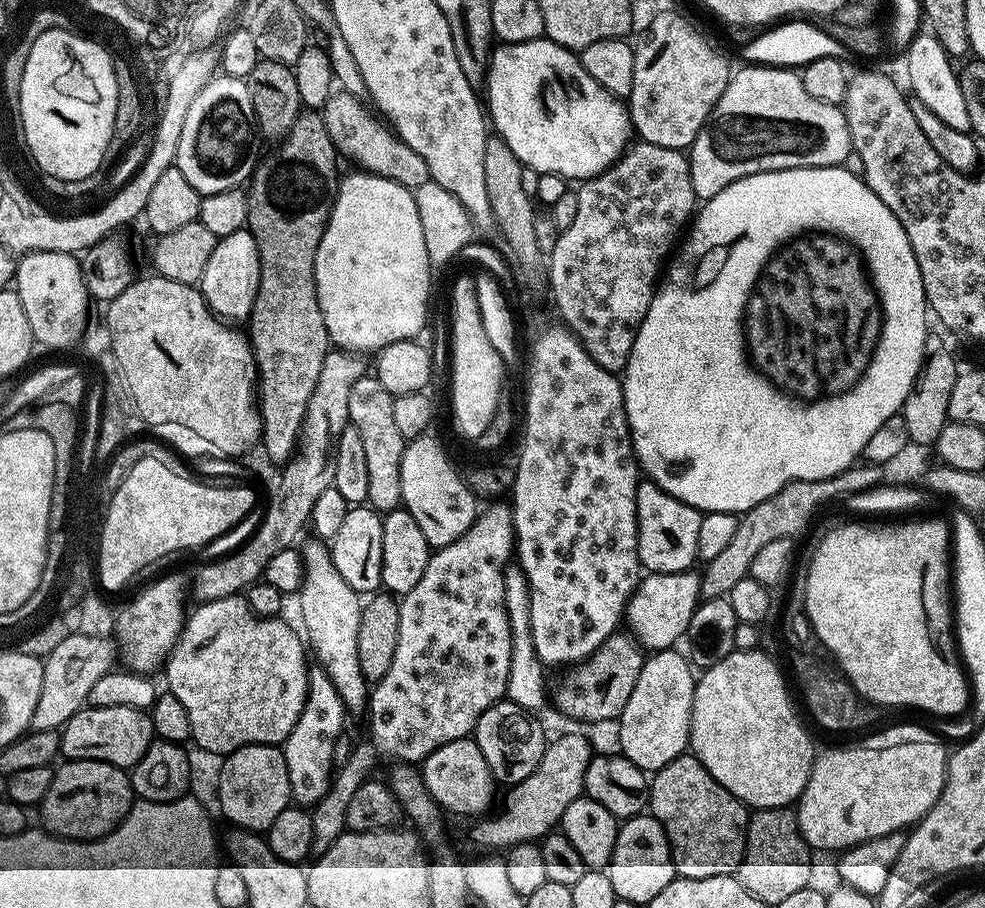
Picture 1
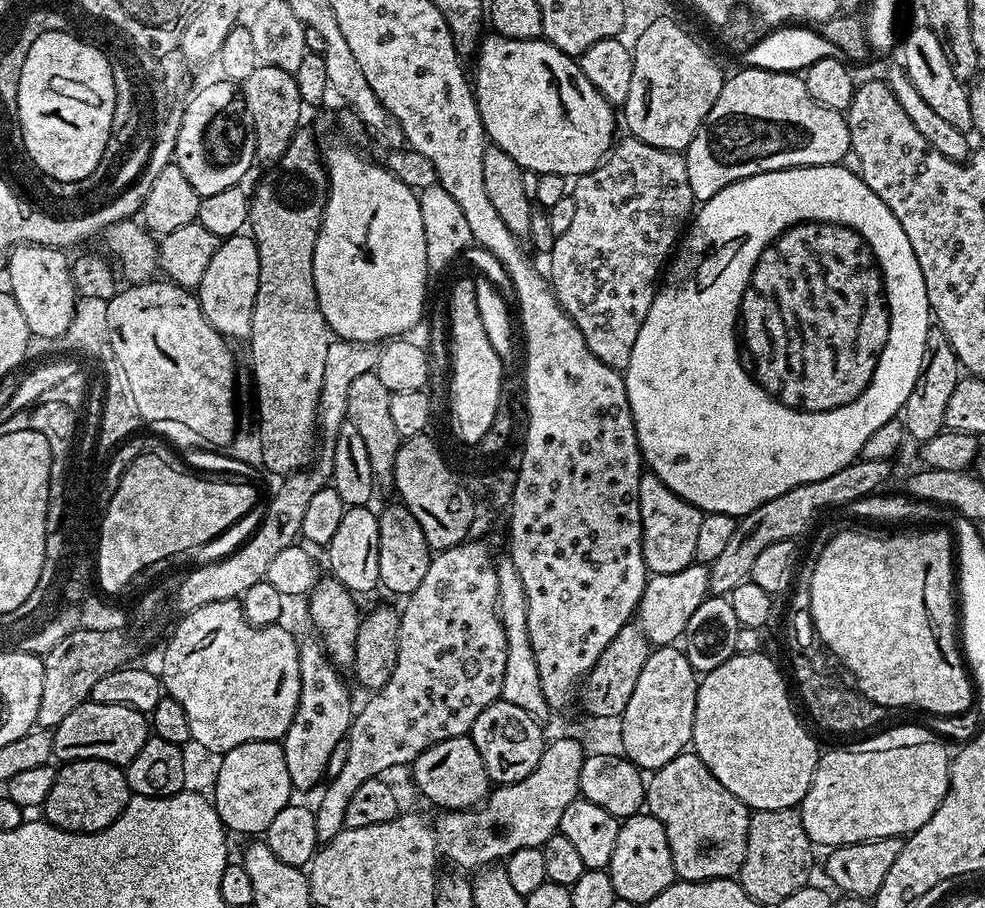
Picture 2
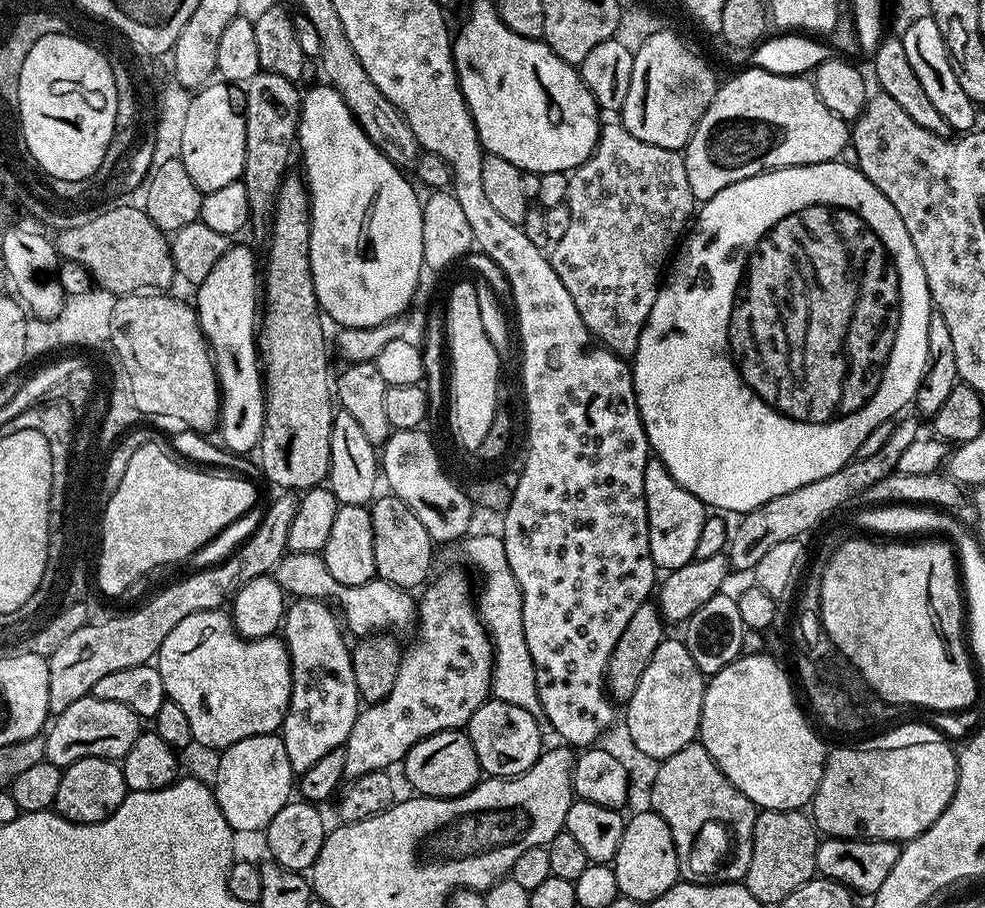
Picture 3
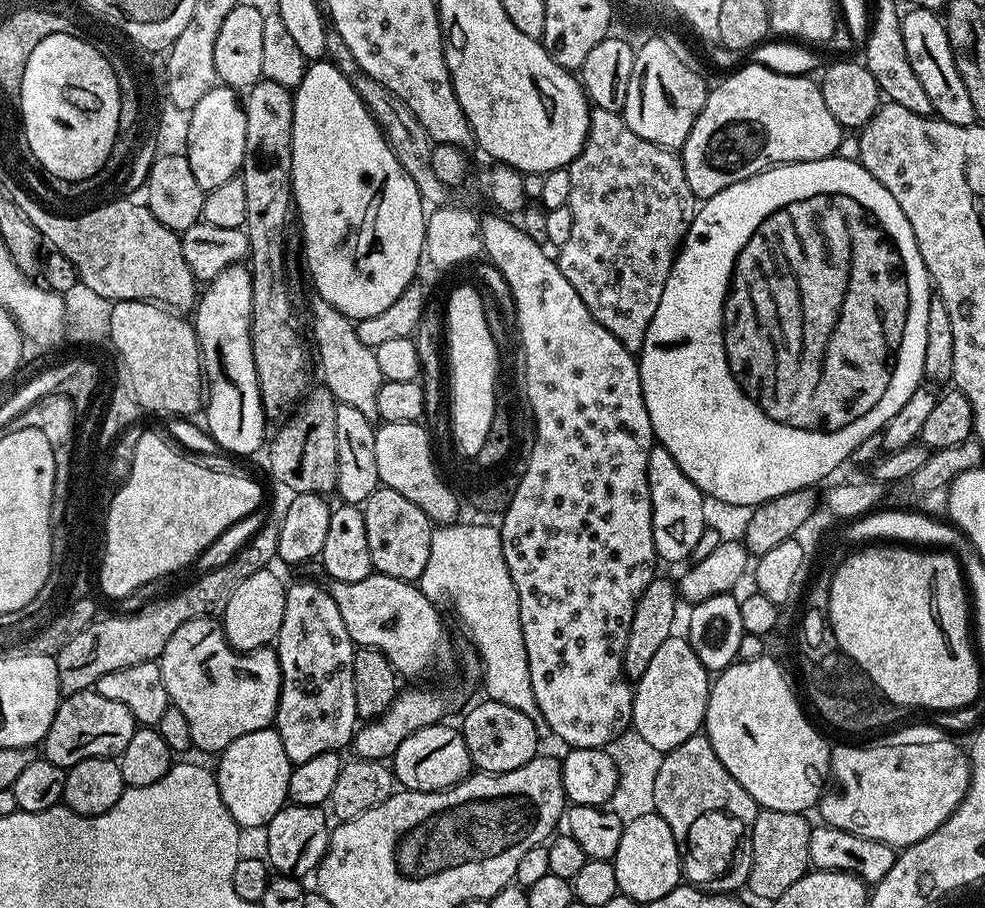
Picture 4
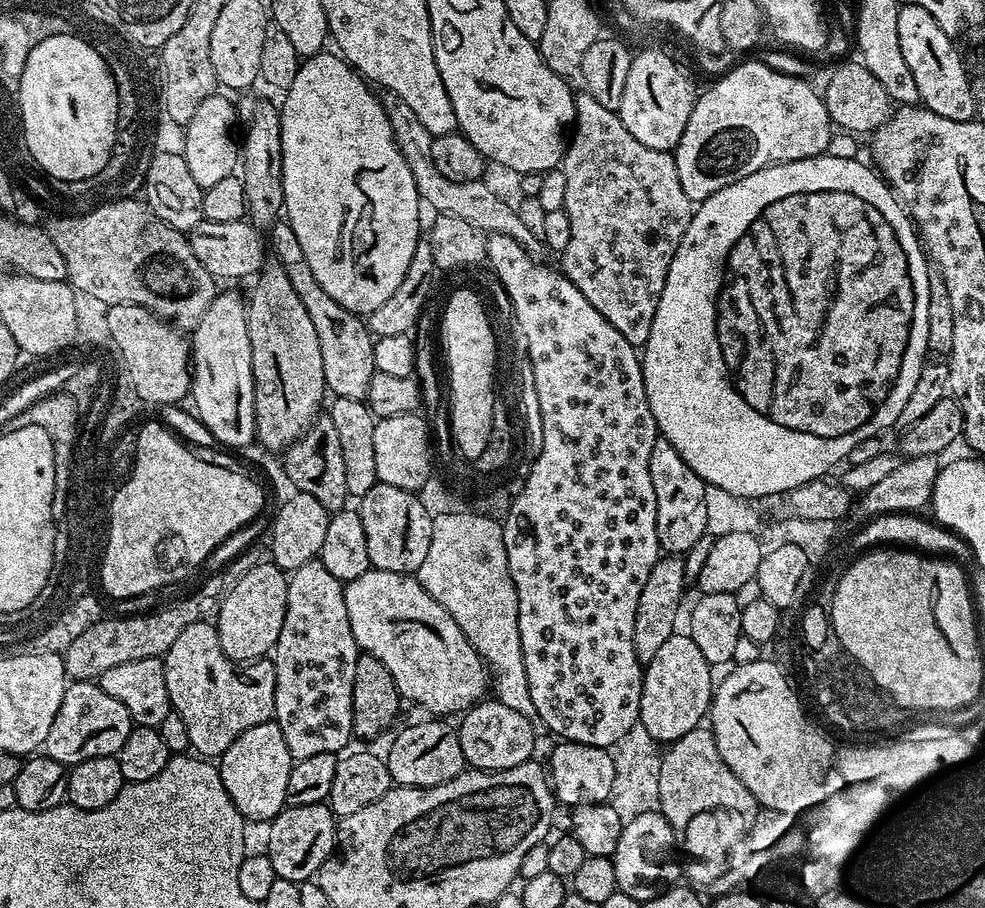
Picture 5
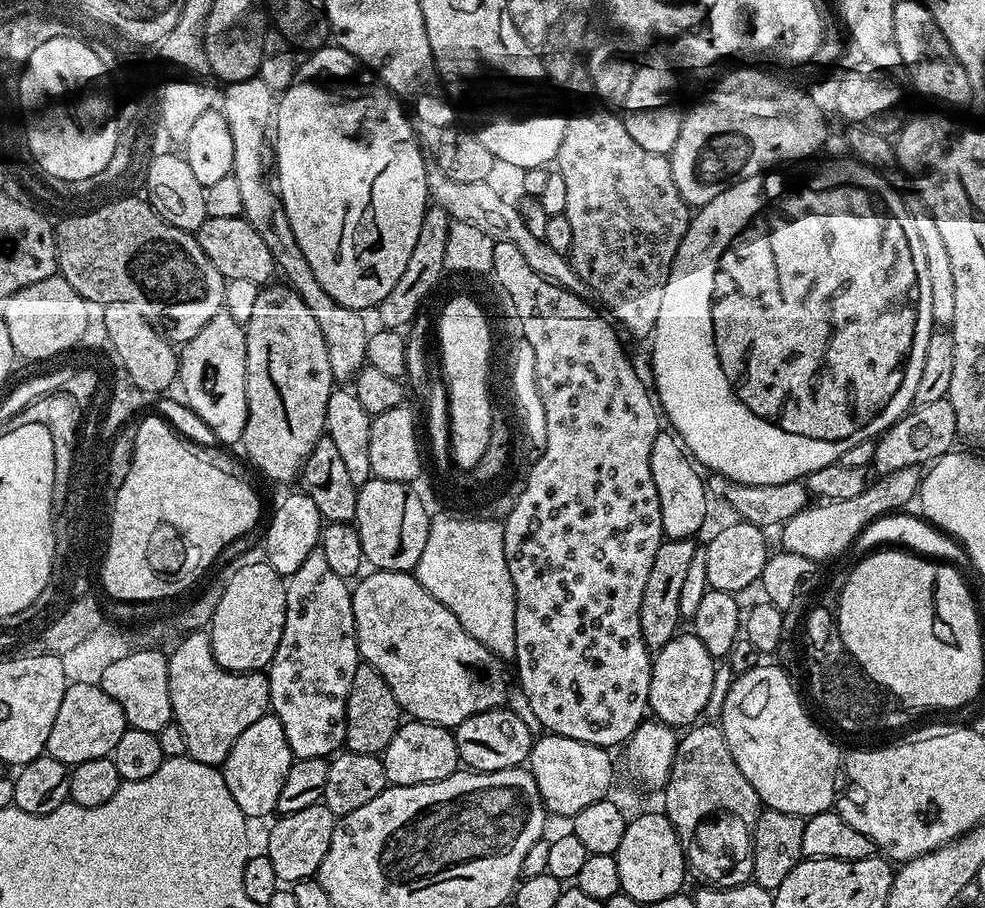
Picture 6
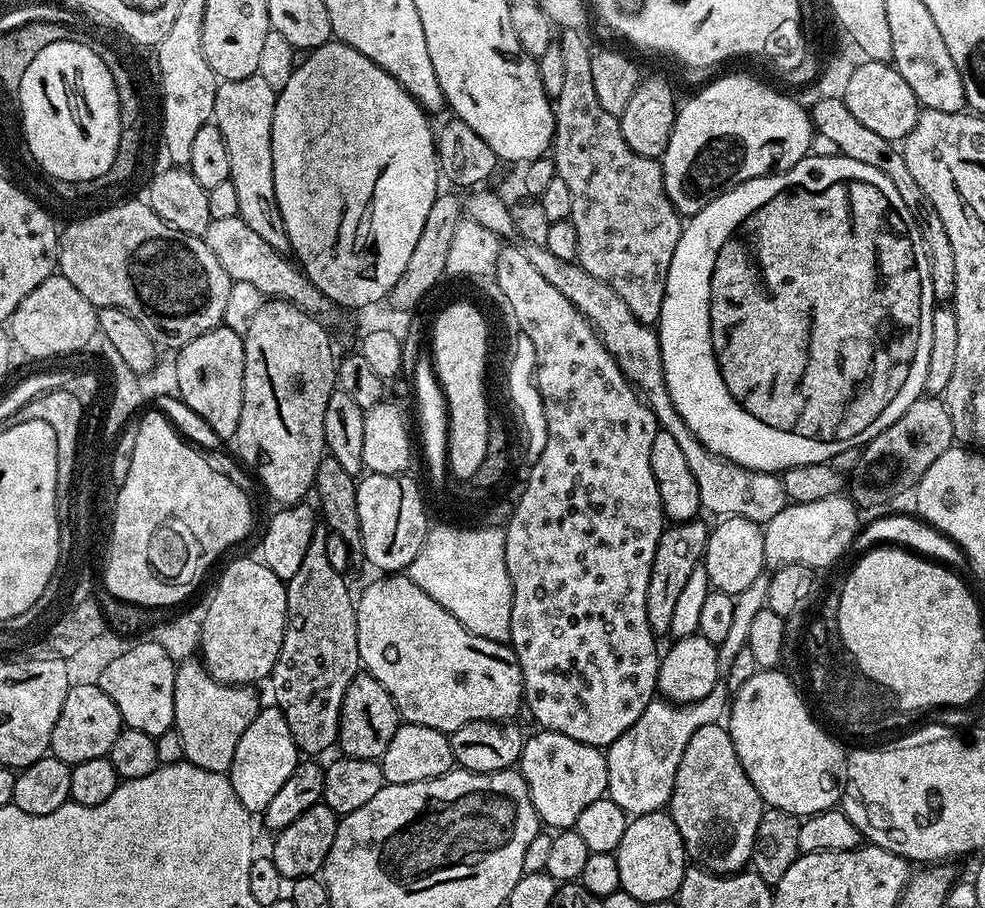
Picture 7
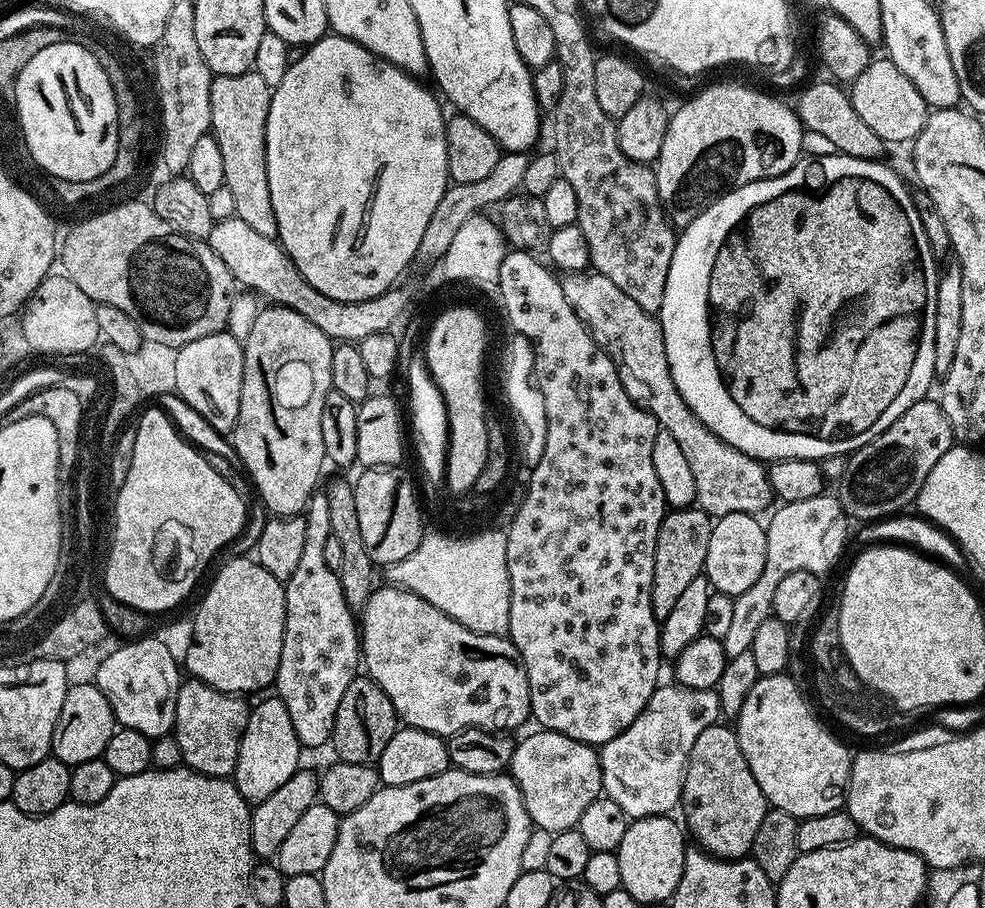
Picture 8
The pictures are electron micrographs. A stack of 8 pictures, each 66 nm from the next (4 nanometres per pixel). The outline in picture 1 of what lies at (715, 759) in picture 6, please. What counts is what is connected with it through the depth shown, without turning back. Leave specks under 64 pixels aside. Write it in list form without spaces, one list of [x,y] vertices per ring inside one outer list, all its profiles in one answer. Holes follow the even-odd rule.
[[[691,754],[679,756],[677,760],[670,762],[651,777],[650,812],[668,835],[677,877],[701,880],[715,876],[731,876],[740,867],[748,837],[749,809],[743,800],[723,788],[695,756]]]

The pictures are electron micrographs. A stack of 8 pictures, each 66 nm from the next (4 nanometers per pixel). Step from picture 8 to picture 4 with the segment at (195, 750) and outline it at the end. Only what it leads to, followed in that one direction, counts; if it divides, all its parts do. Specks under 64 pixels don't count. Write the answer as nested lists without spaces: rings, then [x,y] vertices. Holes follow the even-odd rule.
[[[203,616],[174,630],[158,663],[171,707],[186,714],[186,722],[190,722],[190,738],[197,749],[219,754],[234,742],[234,738],[242,738],[242,734],[250,734],[250,730],[273,727],[280,701],[280,659],[276,657],[275,647],[237,652],[228,644],[223,623],[211,616]]]

